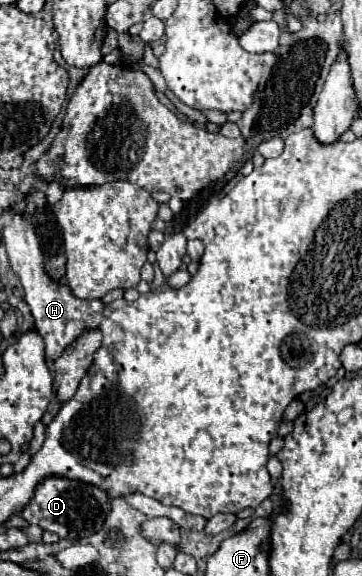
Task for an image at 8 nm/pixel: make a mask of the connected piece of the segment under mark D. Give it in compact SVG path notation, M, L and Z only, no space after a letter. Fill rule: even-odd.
M54 475L38 483L30 503L18 511L18 515L24 521L40 525L44 531L56 533L60 539L84 539L98 533L104 525L106 513L108 513L108 495L100 487Z

